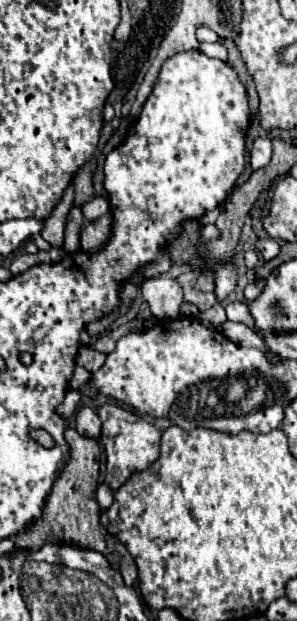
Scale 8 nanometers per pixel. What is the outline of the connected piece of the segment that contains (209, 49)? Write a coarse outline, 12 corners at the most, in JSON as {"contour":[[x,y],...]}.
{"contour":[[222,42],[200,44],[208,58],[226,60],[228,52]]}

